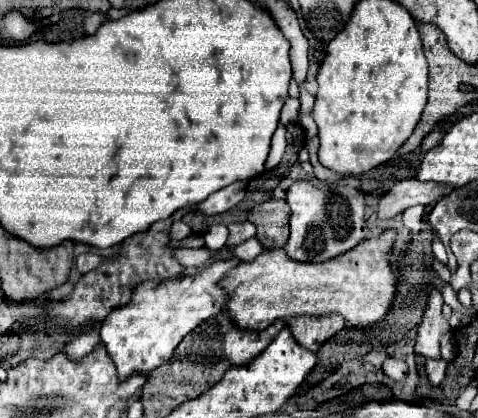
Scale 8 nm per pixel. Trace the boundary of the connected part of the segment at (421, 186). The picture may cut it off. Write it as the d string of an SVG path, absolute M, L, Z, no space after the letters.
M402 180L396 182L394 188L384 194L378 202L378 218L394 218L402 214L406 208L416 204L432 204L438 198L446 196L450 190L442 184L434 182L420 182L420 180Z

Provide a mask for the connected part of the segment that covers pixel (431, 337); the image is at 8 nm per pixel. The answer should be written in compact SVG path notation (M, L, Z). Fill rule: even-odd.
M438 290L428 292L428 308L418 328L418 340L414 352L424 358L440 358L438 342L446 330L446 318L442 312L442 294Z

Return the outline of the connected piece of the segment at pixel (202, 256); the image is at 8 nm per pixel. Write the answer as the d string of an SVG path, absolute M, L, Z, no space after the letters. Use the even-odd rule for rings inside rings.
M202 246L202 248L178 248L176 250L176 258L182 262L182 266L190 268L190 266L204 266L216 252L212 252L210 248Z

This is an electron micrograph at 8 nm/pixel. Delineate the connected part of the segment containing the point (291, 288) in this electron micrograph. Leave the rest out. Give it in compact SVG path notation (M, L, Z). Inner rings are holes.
M384 230L380 236L366 238L352 252L330 262L296 262L284 250L264 250L250 262L240 262L226 272L220 288L226 290L228 302L224 312L234 318L238 328L262 330L274 320L292 316L332 316L340 314L350 328L366 328L378 324L392 306L398 276L392 268L392 250L396 230Z

